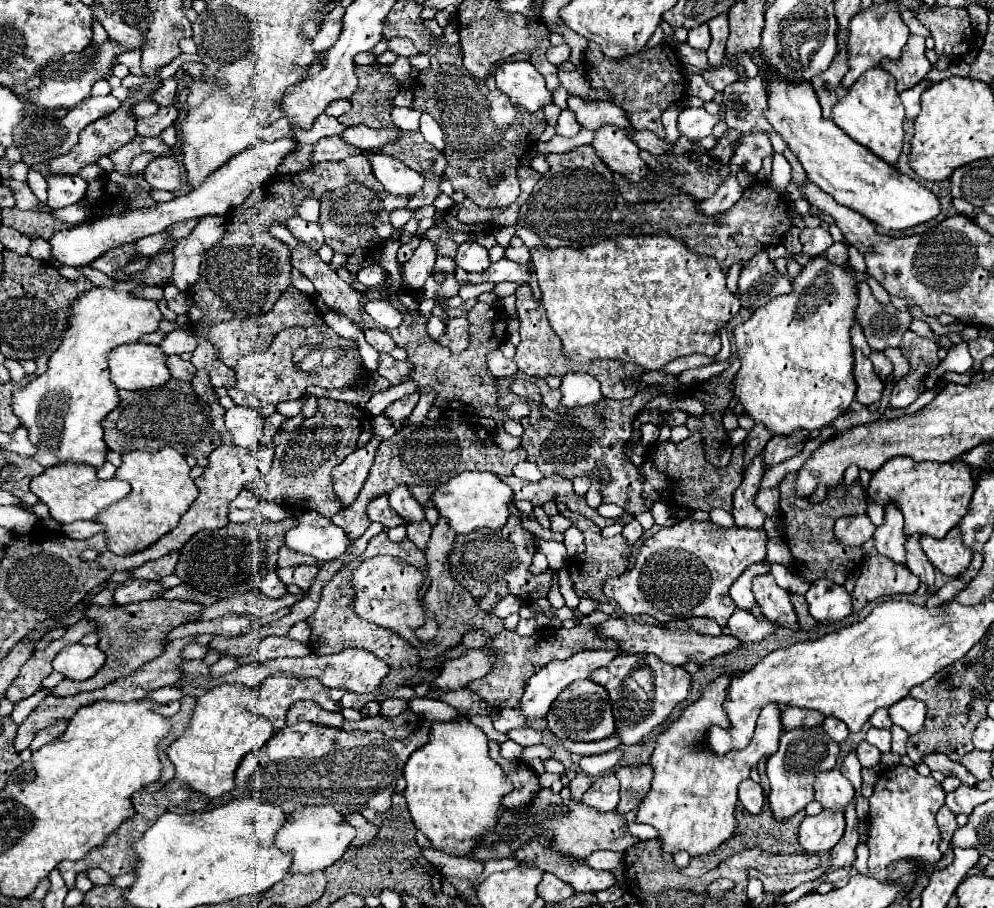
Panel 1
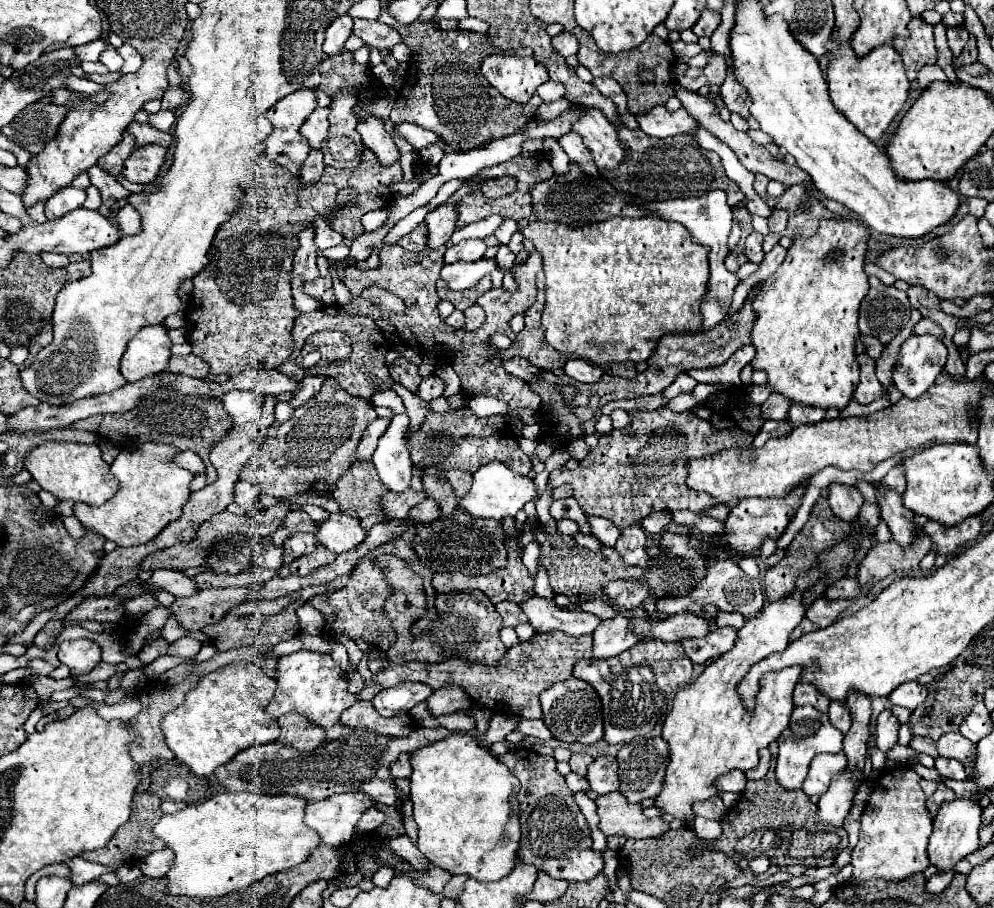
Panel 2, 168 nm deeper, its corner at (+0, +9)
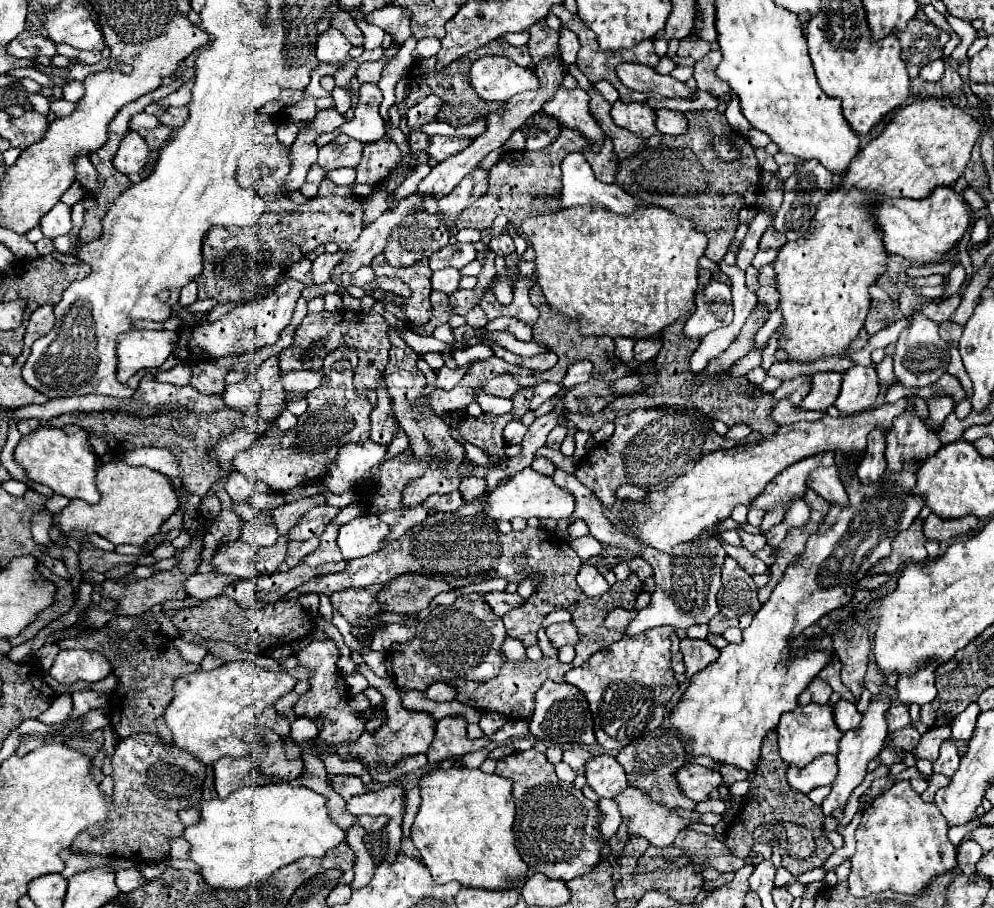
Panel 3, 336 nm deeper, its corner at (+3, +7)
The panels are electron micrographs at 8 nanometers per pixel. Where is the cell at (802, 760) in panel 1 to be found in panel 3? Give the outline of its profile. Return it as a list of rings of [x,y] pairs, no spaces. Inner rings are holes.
[[[818,703],[798,705],[794,711],[784,713],[776,733],[778,733],[778,745],[780,745],[782,759],[786,761],[788,767],[798,767],[798,769],[810,763],[816,755],[822,755],[822,753],[834,755],[838,751],[838,741],[842,737],[842,731],[834,723],[832,707],[818,705]]]

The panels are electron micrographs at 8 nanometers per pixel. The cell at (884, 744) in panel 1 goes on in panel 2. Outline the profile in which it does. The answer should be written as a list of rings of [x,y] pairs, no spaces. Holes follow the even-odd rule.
[[[885,709],[879,717],[877,717],[877,747],[887,753],[889,749],[893,749],[893,745],[897,743],[897,731],[899,731],[899,721],[897,717],[891,713],[891,709]]]

